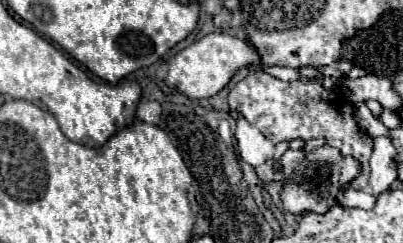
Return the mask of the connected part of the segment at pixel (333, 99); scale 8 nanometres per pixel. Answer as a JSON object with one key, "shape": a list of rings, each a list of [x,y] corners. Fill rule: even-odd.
{"shape":[[[313,66],[301,68],[299,80],[293,82],[283,82],[263,70],[257,70],[231,88],[229,108],[241,114],[251,126],[255,126],[265,138],[269,138],[275,144],[295,138],[301,140],[323,138],[325,144],[337,148],[341,156],[351,156],[361,164],[359,176],[353,178],[345,188],[365,190],[369,186],[369,174],[371,174],[369,158],[373,154],[373,138],[359,128],[355,120],[355,108],[347,100],[347,96],[339,88],[333,90],[325,88],[321,82],[317,82],[319,78],[323,78],[323,74]]]}

